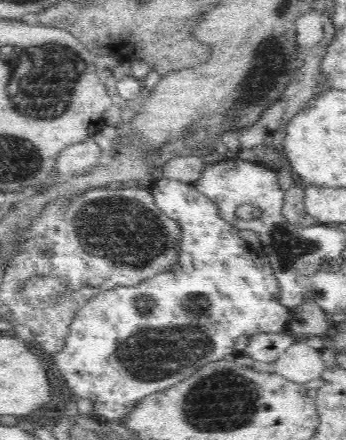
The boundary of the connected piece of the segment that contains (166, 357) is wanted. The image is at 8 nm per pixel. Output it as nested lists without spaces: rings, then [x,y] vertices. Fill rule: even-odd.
[[[158,176],[149,190],[158,208],[162,209],[162,212],[164,212],[166,216],[178,221],[181,228],[181,247],[179,248],[178,262],[174,265],[174,270],[171,269],[168,274],[162,274],[157,278],[147,278],[144,282],[140,282],[140,284],[136,286],[116,286],[116,288],[112,288],[112,290],[102,291],[100,294],[96,294],[94,298],[90,298],[81,309],[77,310],[74,322],[72,322],[69,327],[70,333],[65,339],[64,349],[56,353],[54,360],[52,360],[55,368],[58,368],[59,372],[61,372],[61,376],[66,381],[66,385],[70,389],[72,395],[75,395],[78,399],[90,400],[92,404],[94,404],[94,410],[92,410],[93,414],[98,417],[98,419],[108,423],[120,422],[120,418],[130,413],[137,405],[137,402],[142,401],[142,398],[178,385],[180,382],[186,380],[186,378],[190,378],[198,368],[202,368],[202,366],[208,364],[208,362],[226,358],[228,354],[232,354],[232,348],[234,348],[234,344],[236,344],[236,340],[240,338],[240,336],[250,338],[253,335],[261,333],[275,334],[286,332],[291,318],[291,310],[278,301],[278,279],[276,279],[274,269],[270,266],[268,259],[266,259],[265,256],[262,258],[257,251],[253,250],[248,243],[240,237],[238,229],[221,217],[214,201],[210,200],[205,194],[202,194],[194,185],[162,176]]]

